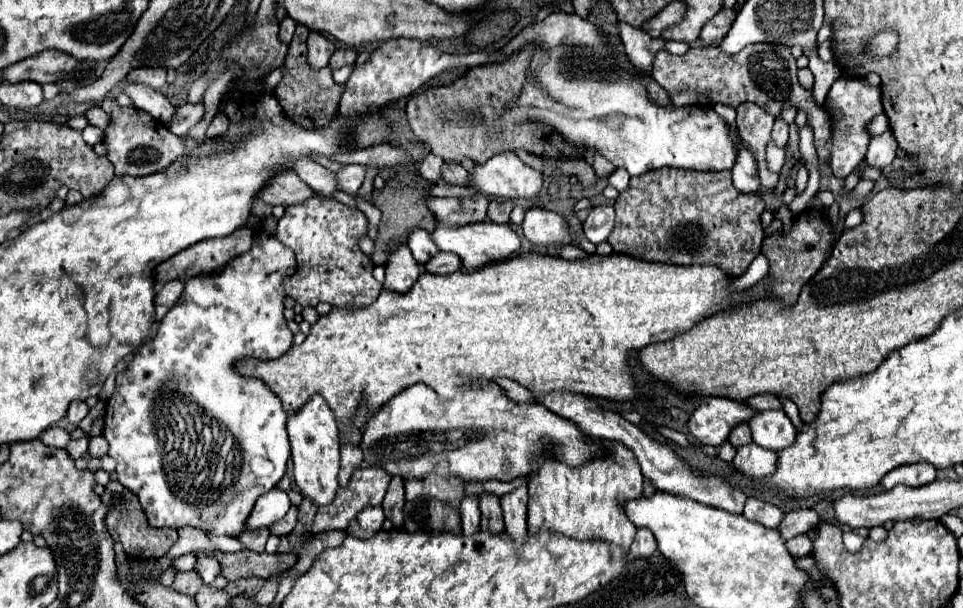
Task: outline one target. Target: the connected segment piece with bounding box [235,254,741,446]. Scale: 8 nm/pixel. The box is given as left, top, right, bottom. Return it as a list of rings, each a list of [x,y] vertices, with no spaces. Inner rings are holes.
[[[523,254],[517,256],[513,260],[507,262],[497,262],[497,264],[489,264],[481,270],[475,272],[455,272],[455,274],[447,274],[447,276],[435,276],[435,274],[421,274],[419,280],[413,284],[411,292],[405,294],[397,294],[391,292],[387,288],[381,290],[379,298],[369,304],[369,306],[333,306],[325,316],[319,316],[319,320],[311,326],[311,332],[307,334],[305,342],[299,346],[291,346],[289,352],[285,352],[281,358],[277,360],[257,360],[257,358],[243,358],[235,364],[237,374],[241,376],[249,376],[249,378],[257,378],[261,380],[265,386],[269,386],[279,400],[283,402],[283,408],[287,414],[295,414],[299,408],[305,406],[305,402],[313,396],[319,394],[325,398],[325,402],[329,404],[331,412],[335,414],[335,420],[339,424],[339,442],[343,444],[351,444],[351,446],[359,446],[361,442],[361,430],[355,428],[353,418],[359,412],[359,406],[363,402],[367,402],[369,406],[383,406],[385,400],[397,396],[401,390],[413,386],[413,384],[427,384],[429,388],[433,388],[441,398],[449,398],[453,394],[453,378],[466,378],[472,382],[482,381],[487,385],[495,378],[509,378],[519,382],[521,386],[525,386],[527,390],[531,390],[535,396],[543,396],[545,392],[553,392],[553,390],[569,390],[569,392],[577,392],[577,394],[587,394],[587,396],[599,396],[599,398],[613,398],[613,400],[633,400],[637,396],[637,392],[641,390],[635,382],[635,378],[629,374],[629,366],[627,366],[627,350],[641,350],[649,344],[655,344],[659,340],[671,340],[681,332],[687,332],[689,328],[693,328],[697,322],[705,320],[707,316],[713,316],[717,312],[723,310],[723,300],[729,302],[739,300],[741,292],[731,292],[727,288],[729,284],[729,276],[723,274],[723,270],[715,268],[715,266],[673,266],[673,264],[655,264],[655,262],[645,262],[645,260],[637,260],[631,258],[627,254],[609,254],[609,256],[599,256],[593,254],[585,260],[563,260],[563,258],[551,258],[551,256],[539,256],[539,254]]]

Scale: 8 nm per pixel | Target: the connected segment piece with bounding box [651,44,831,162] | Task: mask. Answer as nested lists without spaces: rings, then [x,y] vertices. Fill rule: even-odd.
[[[751,44],[737,56],[725,56],[719,46],[703,46],[697,54],[691,48],[685,56],[673,56],[661,50],[655,56],[651,76],[663,86],[675,106],[715,106],[727,104],[737,108],[743,102],[761,106],[771,116],[777,116],[785,106],[795,106],[807,114],[807,124],[813,128],[813,144],[817,148],[819,162],[829,162],[831,156],[831,118],[825,106],[819,106],[811,90],[805,90],[797,80],[797,64],[791,50],[781,44]],[[699,76],[699,78],[697,78]]]

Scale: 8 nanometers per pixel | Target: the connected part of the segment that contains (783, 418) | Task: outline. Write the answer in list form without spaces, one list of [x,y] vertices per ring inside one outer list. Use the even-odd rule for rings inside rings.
[[[783,410],[759,412],[749,420],[749,428],[753,432],[755,444],[775,452],[791,446],[797,436],[797,428],[791,424]]]

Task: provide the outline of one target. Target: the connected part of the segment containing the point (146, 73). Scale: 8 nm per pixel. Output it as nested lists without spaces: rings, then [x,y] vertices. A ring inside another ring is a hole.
[[[135,68],[127,74],[125,82],[139,82],[145,86],[153,86],[155,90],[165,86],[165,68]]]

